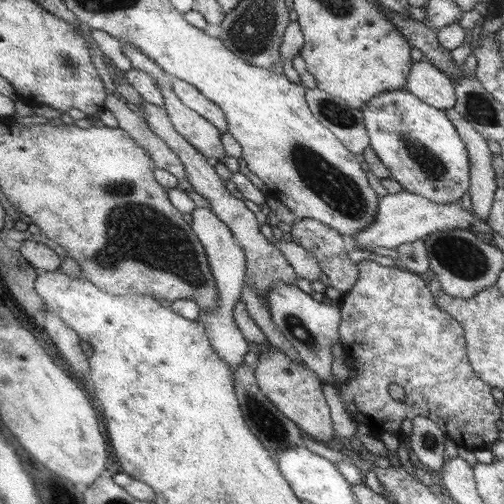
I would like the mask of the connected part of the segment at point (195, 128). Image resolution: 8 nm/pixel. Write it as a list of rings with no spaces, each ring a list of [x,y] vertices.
[[[128,43],[128,45],[124,44],[122,50],[125,53],[125,56],[131,59],[132,68],[142,70],[142,72],[148,72],[148,74],[156,80],[156,84],[158,84],[158,88],[160,88],[160,92],[162,92],[164,96],[165,103],[163,107],[167,110],[167,114],[170,116],[175,129],[179,131],[189,143],[192,143],[192,146],[195,146],[196,149],[200,150],[200,153],[206,155],[206,158],[209,159],[214,156],[214,158],[222,160],[222,156],[224,156],[224,148],[222,148],[222,142],[220,142],[221,132],[218,132],[215,123],[208,122],[208,119],[205,119],[196,113],[196,111],[193,111],[188,108],[188,106],[184,105],[184,102],[180,101],[179,95],[172,89],[171,78],[168,74],[164,72],[163,68],[157,66],[155,60],[152,60],[147,54],[142,53],[136,45],[132,45],[132,43]]]

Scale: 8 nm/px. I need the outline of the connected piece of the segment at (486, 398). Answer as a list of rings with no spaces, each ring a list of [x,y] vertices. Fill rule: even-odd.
[[[362,260],[362,262],[357,264],[357,267],[359,270],[358,280],[356,280],[356,284],[344,294],[342,304],[339,306],[341,321],[338,328],[341,346],[345,349],[347,356],[350,356],[350,358],[354,360],[354,367],[350,370],[351,374],[346,381],[340,381],[333,376],[332,381],[329,382],[338,390],[338,398],[340,398],[342,406],[344,406],[344,410],[350,415],[350,419],[353,419],[358,425],[364,424],[364,426],[368,426],[370,434],[373,435],[373,437],[378,437],[379,435],[381,436],[383,432],[388,432],[388,434],[395,435],[399,438],[398,432],[400,432],[402,420],[408,418],[409,421],[412,421],[417,417],[425,417],[438,424],[438,426],[446,432],[448,439],[454,441],[458,447],[463,447],[470,451],[474,449],[489,449],[492,444],[496,443],[496,440],[500,438],[500,432],[498,432],[498,428],[496,428],[496,422],[502,418],[502,414],[500,414],[500,406],[498,406],[496,400],[492,398],[492,388],[480,378],[474,367],[470,366],[470,359],[466,358],[467,342],[464,342],[464,329],[460,328],[460,324],[456,322],[455,318],[452,318],[452,315],[446,313],[444,309],[438,309],[438,306],[434,304],[432,292],[428,290],[426,282],[424,282],[418,274],[404,272],[404,268],[400,265],[387,267],[369,260]],[[390,384],[399,384],[402,386],[406,393],[405,402],[396,402],[391,398],[388,388]]]

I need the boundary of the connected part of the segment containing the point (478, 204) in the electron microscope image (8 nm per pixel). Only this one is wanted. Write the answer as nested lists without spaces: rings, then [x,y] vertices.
[[[455,108],[444,110],[446,117],[456,128],[460,139],[467,146],[471,159],[471,186],[468,190],[476,218],[487,222],[495,198],[496,173],[488,140],[484,138]]]

